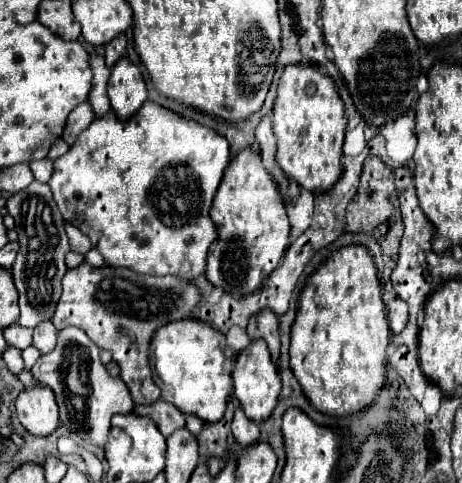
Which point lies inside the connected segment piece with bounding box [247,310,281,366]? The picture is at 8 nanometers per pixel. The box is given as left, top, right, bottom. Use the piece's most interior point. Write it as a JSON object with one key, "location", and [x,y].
{"location":[265,325]}

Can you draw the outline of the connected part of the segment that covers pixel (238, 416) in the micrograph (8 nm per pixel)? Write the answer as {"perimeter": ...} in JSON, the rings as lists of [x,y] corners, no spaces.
{"perimeter":[[[241,408],[235,410],[235,418],[233,418],[231,428],[233,428],[235,440],[237,440],[243,448],[255,444],[257,438],[259,438],[259,424],[251,422],[251,420],[245,416],[245,412],[243,412]]]}

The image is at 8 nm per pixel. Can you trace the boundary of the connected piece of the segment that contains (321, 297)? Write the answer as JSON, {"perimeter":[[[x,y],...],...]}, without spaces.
{"perimeter":[[[347,246],[337,252],[309,278],[301,300],[295,324],[291,328],[291,370],[299,380],[311,404],[327,416],[353,416],[369,408],[379,390],[385,386],[385,350],[389,346],[389,324],[385,304],[381,304],[381,284],[373,256],[365,246]]]}

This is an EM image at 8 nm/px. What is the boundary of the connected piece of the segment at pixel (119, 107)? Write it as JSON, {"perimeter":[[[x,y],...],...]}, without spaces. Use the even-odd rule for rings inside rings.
{"perimeter":[[[127,58],[119,60],[119,64],[111,68],[107,96],[111,102],[111,110],[119,116],[119,120],[131,118],[141,108],[141,104],[147,100],[147,88],[145,88],[143,74]]]}

